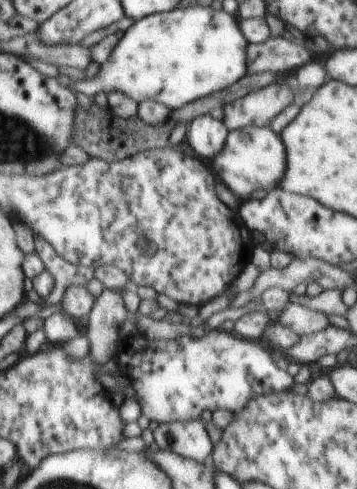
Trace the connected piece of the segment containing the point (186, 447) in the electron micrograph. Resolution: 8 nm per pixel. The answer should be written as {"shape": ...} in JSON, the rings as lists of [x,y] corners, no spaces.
{"shape":[[[199,419],[187,422],[169,422],[158,424],[151,432],[157,448],[178,454],[193,462],[208,462],[211,440]]]}

